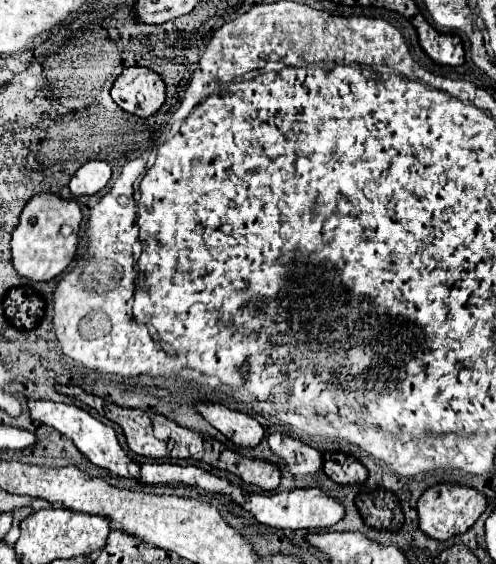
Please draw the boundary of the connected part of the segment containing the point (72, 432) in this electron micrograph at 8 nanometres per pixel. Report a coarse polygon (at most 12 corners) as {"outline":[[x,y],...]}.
{"outline":[[27,400],[97,466],[129,478],[115,430],[73,404]]}

